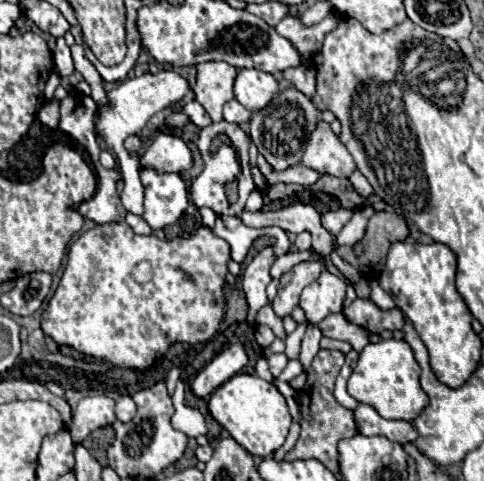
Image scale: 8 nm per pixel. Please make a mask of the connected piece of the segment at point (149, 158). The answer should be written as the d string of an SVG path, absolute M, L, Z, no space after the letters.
M158 134L154 142L140 156L142 168L152 168L158 174L182 172L192 168L192 152L178 136Z

